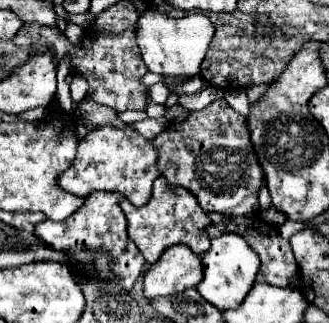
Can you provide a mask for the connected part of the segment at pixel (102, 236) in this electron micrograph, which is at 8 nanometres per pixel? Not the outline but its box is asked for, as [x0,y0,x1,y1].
[35,191,145,291]

